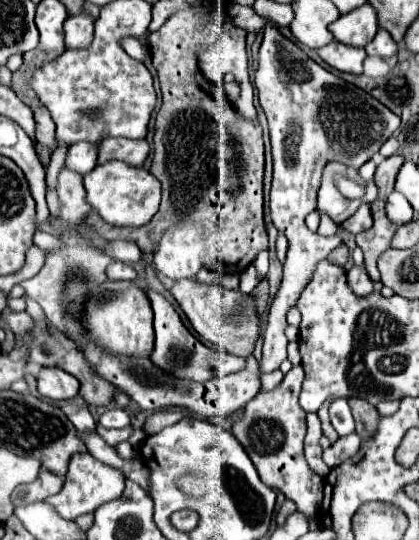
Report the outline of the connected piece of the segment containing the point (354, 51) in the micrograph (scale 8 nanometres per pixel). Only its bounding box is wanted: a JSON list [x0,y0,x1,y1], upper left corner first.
[317,42,367,74]

